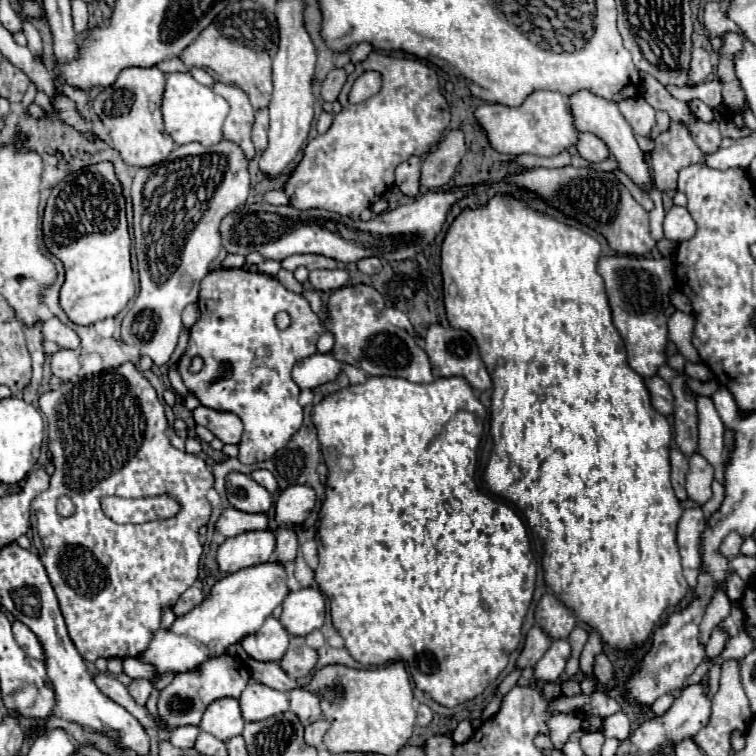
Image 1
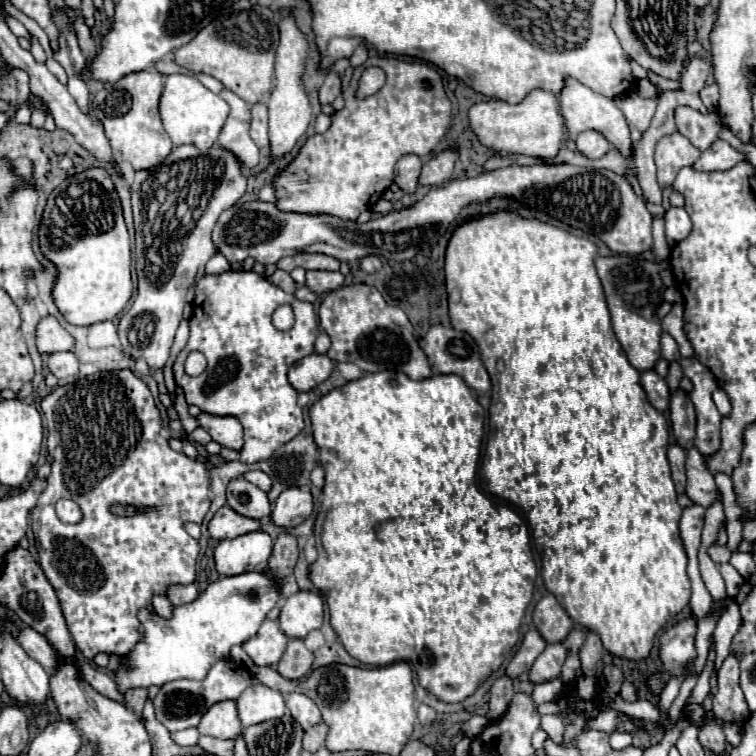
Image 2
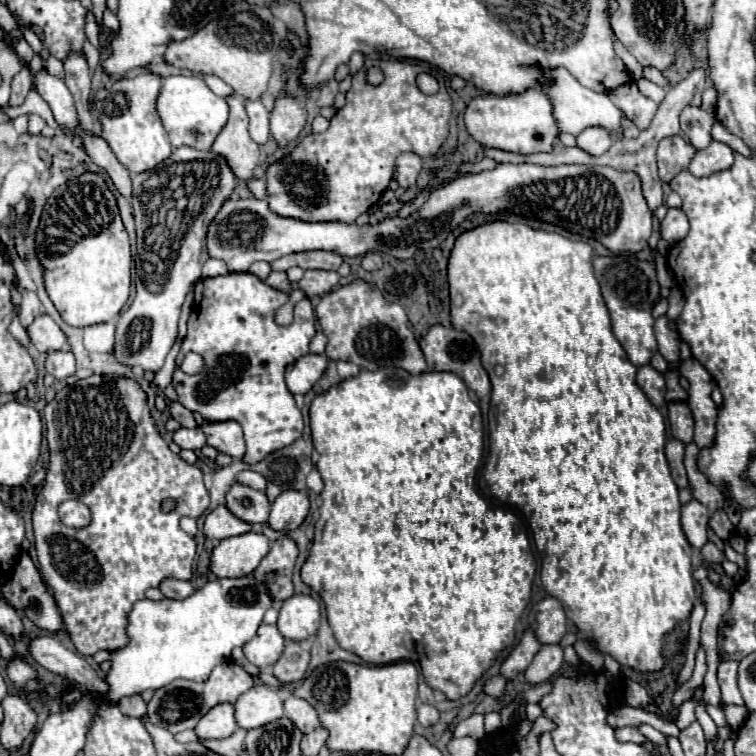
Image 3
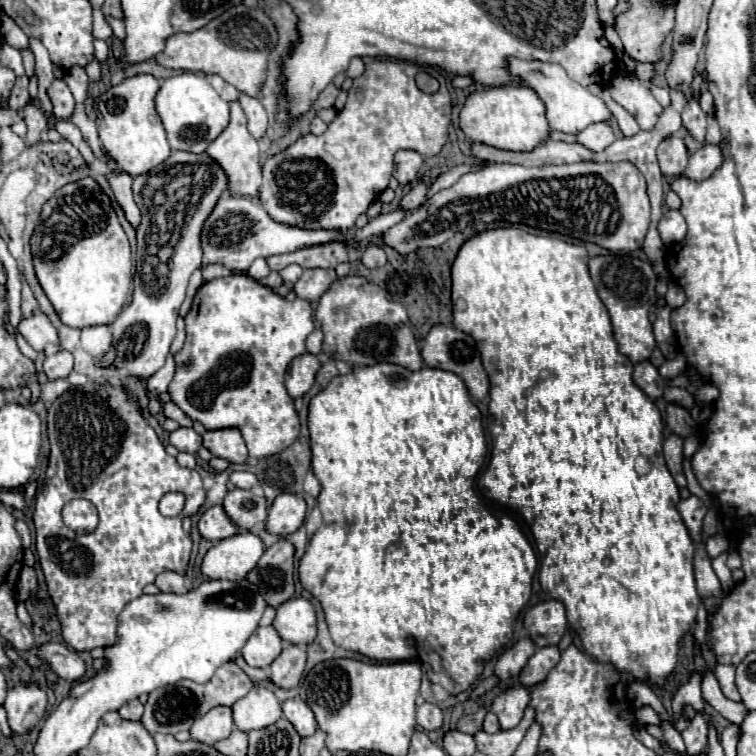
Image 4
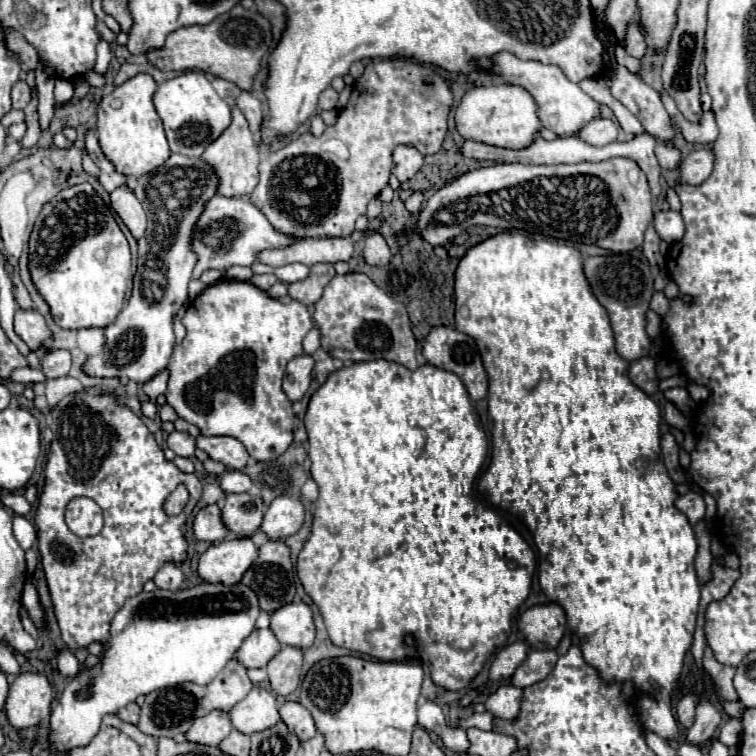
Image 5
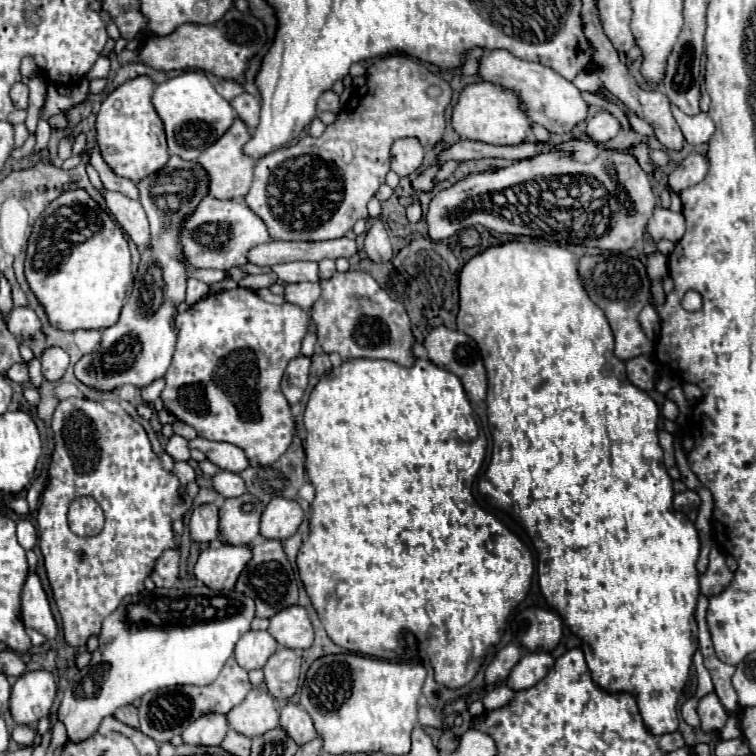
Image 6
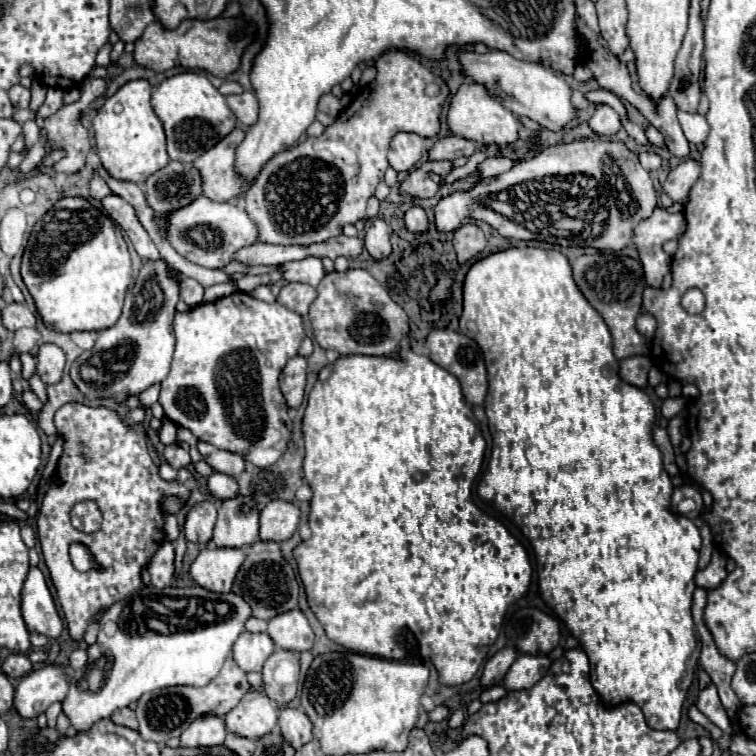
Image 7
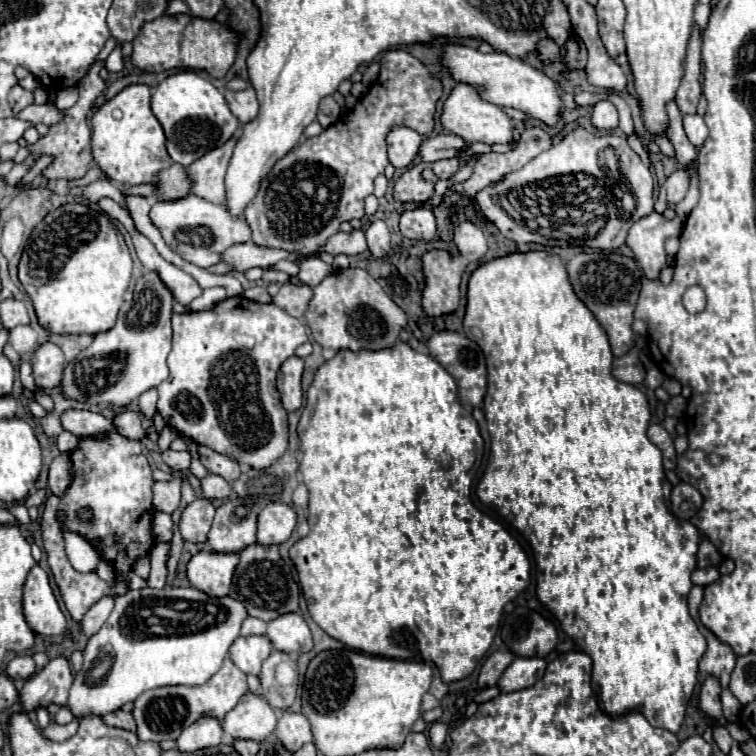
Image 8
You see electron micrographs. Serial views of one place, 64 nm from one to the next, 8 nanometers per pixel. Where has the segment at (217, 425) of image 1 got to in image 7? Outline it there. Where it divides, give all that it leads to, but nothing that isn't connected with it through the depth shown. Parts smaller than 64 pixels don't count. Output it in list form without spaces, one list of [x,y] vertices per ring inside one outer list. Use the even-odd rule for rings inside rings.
[[[198,442],[198,450],[200,450],[202,458],[206,460],[206,464],[214,472],[222,472],[226,476],[236,478],[244,470],[244,458],[234,454],[234,452],[226,452],[226,450],[214,448],[214,446],[206,444],[206,442]]]

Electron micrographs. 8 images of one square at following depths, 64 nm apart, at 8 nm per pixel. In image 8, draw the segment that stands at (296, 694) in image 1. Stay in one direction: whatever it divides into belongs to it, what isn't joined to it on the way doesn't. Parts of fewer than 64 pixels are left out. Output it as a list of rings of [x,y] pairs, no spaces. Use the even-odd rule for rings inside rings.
[[[282,712],[276,724],[276,740],[282,744],[288,752],[296,752],[304,744],[312,742],[312,732],[310,732],[310,722],[304,714],[296,712]]]

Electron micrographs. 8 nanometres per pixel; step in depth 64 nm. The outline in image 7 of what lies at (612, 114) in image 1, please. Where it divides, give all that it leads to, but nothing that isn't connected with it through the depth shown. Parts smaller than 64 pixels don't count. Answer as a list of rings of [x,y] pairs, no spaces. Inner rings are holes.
[[[460,50],[458,62],[462,66],[464,78],[482,84],[490,92],[490,96],[498,96],[498,100],[502,100],[502,104],[506,104],[506,108],[510,108],[514,114],[528,116],[530,120],[538,122],[548,130],[554,132],[562,130],[576,114],[570,102],[572,88],[562,78],[558,78],[552,70],[546,70],[542,64],[518,60],[502,50],[490,50],[486,54]]]

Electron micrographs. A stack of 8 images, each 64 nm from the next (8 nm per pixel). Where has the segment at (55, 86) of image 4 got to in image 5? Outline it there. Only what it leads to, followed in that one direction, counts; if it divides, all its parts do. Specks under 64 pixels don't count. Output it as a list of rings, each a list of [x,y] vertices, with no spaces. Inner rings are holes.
[[[58,80],[56,88],[54,88],[54,98],[56,98],[56,102],[58,102],[58,104],[64,104],[64,102],[68,102],[68,100],[72,98],[72,94],[74,94],[74,86],[72,86],[68,80]]]

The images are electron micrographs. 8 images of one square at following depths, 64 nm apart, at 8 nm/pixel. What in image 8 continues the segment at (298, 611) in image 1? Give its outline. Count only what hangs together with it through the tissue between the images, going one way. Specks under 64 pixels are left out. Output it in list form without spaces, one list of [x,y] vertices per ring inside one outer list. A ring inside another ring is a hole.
[[[296,612],[282,614],[276,620],[270,620],[266,636],[276,650],[286,654],[302,654],[312,650],[310,628]]]

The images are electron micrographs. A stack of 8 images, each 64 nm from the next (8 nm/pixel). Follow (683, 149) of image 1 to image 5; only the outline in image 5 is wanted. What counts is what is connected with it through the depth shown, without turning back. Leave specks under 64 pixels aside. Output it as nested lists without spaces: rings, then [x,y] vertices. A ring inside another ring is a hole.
[[[660,142],[656,146],[656,158],[658,158],[658,164],[664,168],[664,170],[672,170],[672,168],[678,168],[680,166],[680,152],[674,148],[674,144],[670,142]]]

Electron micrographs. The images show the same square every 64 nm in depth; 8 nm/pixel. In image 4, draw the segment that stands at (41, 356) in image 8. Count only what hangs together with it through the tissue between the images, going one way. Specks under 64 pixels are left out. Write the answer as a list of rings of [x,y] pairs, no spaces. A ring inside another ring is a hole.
[[[58,350],[56,354],[44,360],[44,374],[48,376],[48,380],[66,378],[72,372],[72,366],[74,366],[72,354],[68,350]]]

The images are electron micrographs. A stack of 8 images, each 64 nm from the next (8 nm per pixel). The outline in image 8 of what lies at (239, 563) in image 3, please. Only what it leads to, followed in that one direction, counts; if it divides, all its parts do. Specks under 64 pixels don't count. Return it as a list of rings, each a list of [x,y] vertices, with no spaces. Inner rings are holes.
[[[202,550],[190,558],[186,566],[186,576],[194,588],[206,592],[208,596],[222,598],[230,592],[236,564],[238,554],[216,554]]]

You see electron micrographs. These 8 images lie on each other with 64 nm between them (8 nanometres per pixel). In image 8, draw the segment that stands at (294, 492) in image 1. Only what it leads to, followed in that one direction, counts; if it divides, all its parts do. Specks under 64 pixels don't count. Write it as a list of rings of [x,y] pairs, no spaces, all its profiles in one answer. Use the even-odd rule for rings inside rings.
[[[270,502],[258,514],[258,544],[282,544],[290,538],[296,526],[296,512],[282,502]]]

